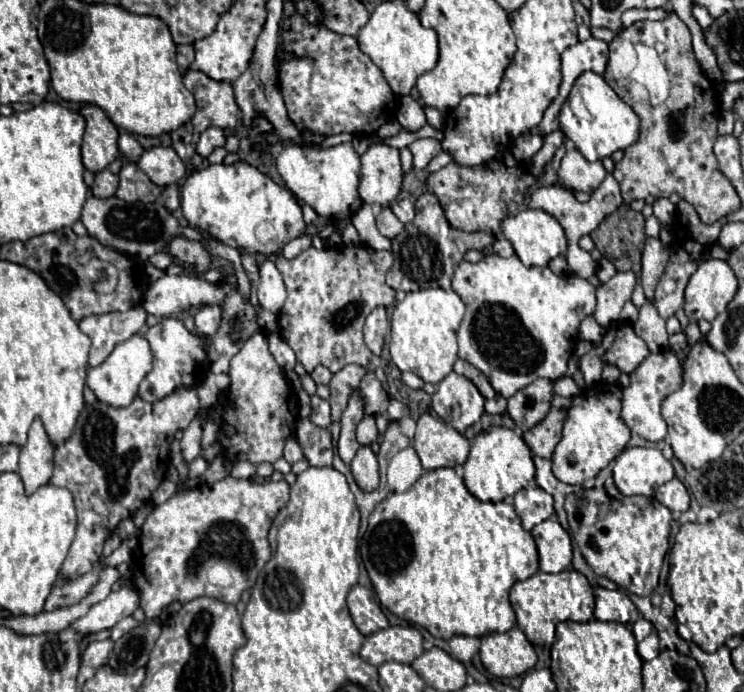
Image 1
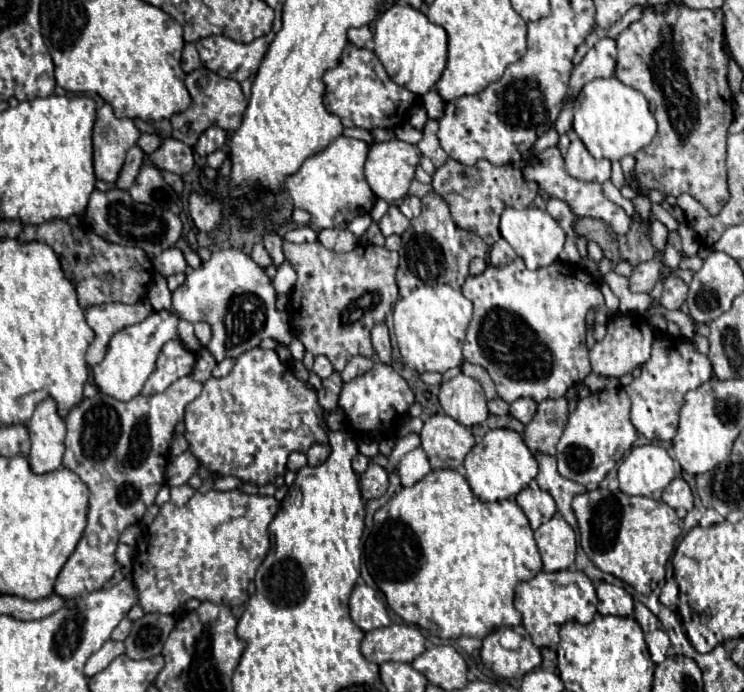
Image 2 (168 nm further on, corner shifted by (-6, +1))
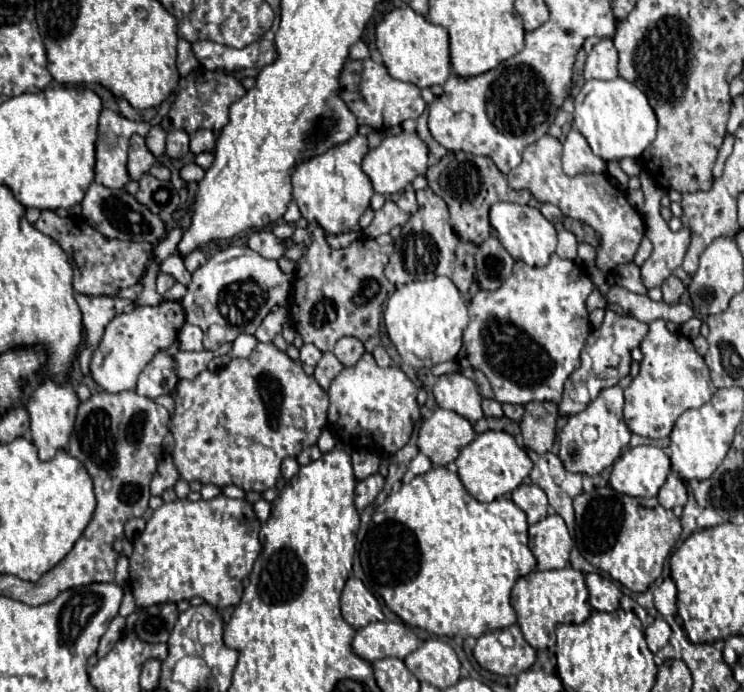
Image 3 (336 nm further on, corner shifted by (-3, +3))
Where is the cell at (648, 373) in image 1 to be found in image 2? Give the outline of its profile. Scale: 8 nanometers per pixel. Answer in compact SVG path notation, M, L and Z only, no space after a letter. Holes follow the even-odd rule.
M656 337L652 345L652 357L642 365L642 373L634 379L626 393L632 399L630 419L640 435L646 439L670 441L678 429L678 411L684 403L684 393L700 387L712 375L710 359L694 349L694 345L680 337Z

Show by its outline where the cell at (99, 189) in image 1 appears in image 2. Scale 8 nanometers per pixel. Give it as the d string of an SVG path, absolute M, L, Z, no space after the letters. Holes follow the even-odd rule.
M134 145L134 147L128 151L126 161L124 161L124 167L122 167L122 171L120 171L118 179L116 179L116 187L118 187L118 189L124 189L124 191L126 191L126 189L134 183L134 179L136 179L136 175L138 175L138 169L142 167L142 161L144 161L144 151Z

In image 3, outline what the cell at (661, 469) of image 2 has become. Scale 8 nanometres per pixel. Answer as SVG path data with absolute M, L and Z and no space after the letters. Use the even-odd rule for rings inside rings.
M639 445L627 449L613 465L611 487L631 497L655 497L671 471L671 461L663 449Z

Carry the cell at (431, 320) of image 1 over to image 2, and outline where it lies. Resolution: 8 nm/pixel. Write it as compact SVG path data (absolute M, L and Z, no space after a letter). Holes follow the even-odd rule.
M424 285L412 289L408 297L402 297L394 305L394 333L404 365L418 373L446 373L448 369L460 367L464 357L458 329L460 323L470 323L470 317L472 303L460 293L460 289L448 285Z

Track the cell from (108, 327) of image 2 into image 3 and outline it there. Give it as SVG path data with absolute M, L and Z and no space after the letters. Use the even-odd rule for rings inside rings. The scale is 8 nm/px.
M75 293L75 301L83 313L83 325L87 331L85 345L79 351L79 363L83 375L89 375L89 361L97 347L97 343L103 337L105 325L119 313L125 313L135 307L133 301L125 299L113 299L113 297L101 297L101 295L81 295Z

